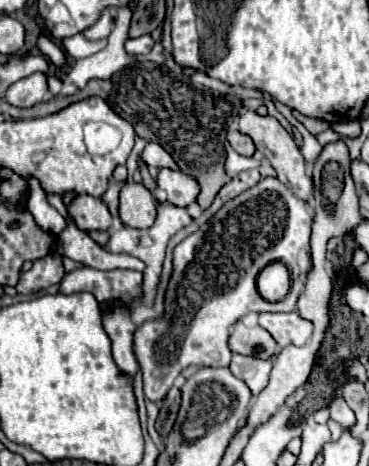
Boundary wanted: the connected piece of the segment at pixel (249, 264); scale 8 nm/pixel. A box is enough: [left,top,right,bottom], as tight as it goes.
[134,177,312,401]

